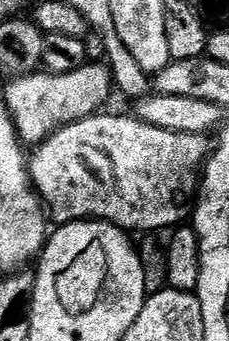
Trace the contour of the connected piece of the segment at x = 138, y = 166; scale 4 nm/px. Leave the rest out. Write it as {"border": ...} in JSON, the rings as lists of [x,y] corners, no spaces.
{"border":[[[94,113],[55,130],[33,151],[35,154],[29,155],[28,169],[49,217],[58,224],[83,220],[109,222],[127,232],[169,231],[185,223],[200,189],[200,171],[212,153],[211,139],[205,134],[164,132],[164,128],[154,128],[133,116],[104,113]]]}

